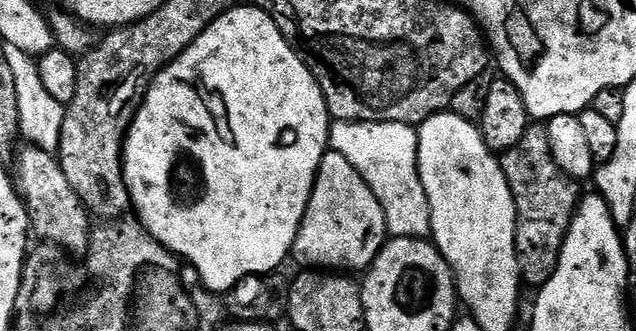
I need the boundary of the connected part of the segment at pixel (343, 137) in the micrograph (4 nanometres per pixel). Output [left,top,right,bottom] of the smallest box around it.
[328,121,431,239]

